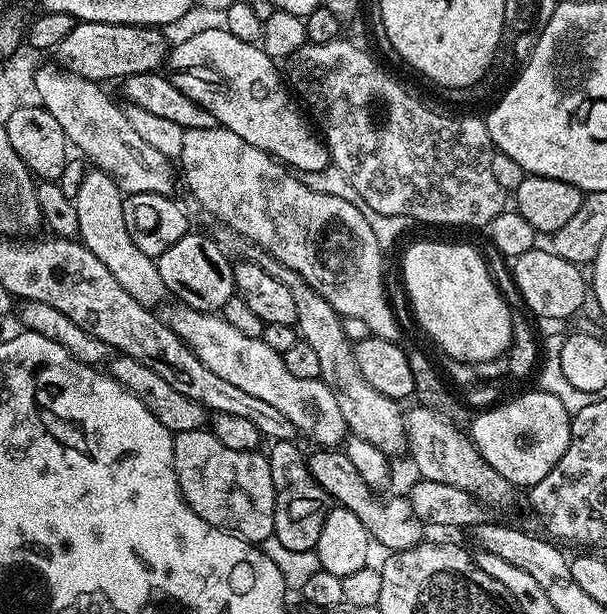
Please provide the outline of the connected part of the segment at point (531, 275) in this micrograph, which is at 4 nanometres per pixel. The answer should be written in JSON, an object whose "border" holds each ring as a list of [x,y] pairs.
{"border":[[[533,249],[511,260],[512,279],[524,298],[523,306],[533,316],[541,315],[544,319],[568,319],[579,312],[584,299],[590,292],[589,284],[577,264],[558,257],[550,249]]]}

